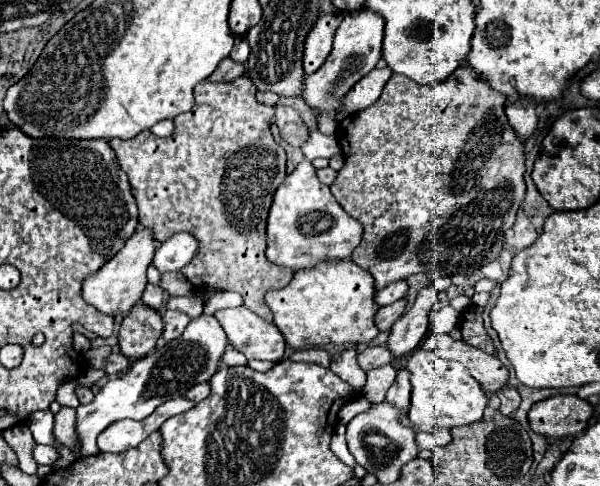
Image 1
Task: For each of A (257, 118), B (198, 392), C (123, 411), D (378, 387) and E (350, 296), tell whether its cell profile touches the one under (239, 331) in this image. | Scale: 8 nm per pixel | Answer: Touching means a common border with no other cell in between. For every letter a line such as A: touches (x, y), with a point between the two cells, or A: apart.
A: touches (257, 314)
B: apart
C: touches (221, 327)
D: apart
E: touches (281, 332)

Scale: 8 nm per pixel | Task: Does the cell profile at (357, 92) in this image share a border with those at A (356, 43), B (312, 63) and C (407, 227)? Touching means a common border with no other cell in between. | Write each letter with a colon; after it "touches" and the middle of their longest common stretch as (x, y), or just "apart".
A: touches (352, 87)
B: apart
C: touches (374, 101)

